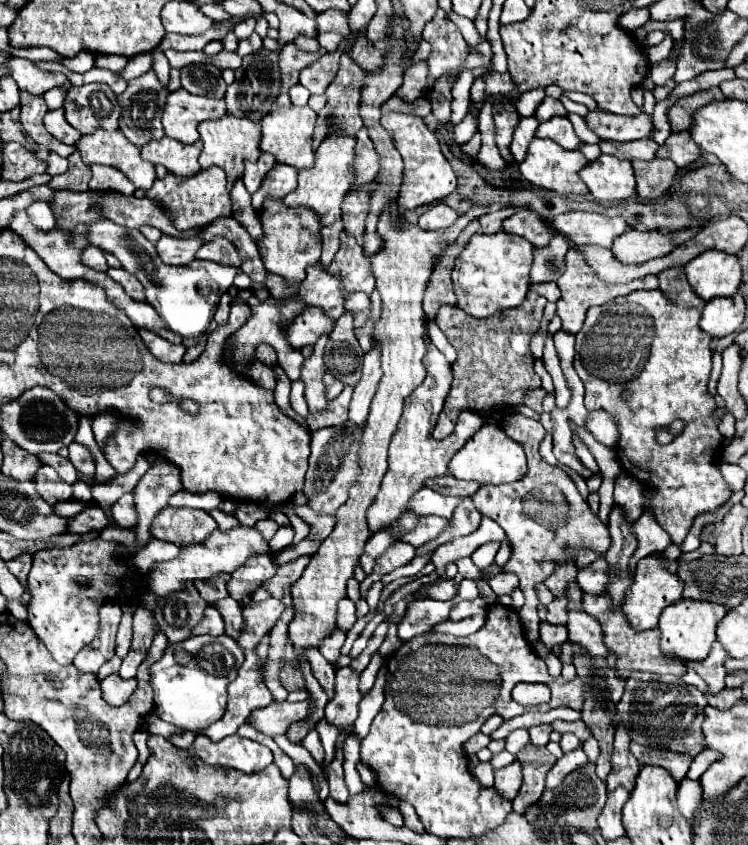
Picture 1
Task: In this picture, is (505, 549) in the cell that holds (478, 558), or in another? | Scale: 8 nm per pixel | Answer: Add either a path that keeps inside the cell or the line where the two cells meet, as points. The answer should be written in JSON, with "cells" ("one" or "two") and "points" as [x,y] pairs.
{"cells":"two","points":[[493,564],[495,556],[500,548],[501,542]]}

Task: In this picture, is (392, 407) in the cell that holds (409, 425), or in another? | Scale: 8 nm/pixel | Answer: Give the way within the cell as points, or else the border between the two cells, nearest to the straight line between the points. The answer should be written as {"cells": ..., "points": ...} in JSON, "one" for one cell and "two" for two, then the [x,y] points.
{"cells":"two","points":[[385,474],[389,468],[389,447],[403,414],[405,399],[426,379],[424,363]]}

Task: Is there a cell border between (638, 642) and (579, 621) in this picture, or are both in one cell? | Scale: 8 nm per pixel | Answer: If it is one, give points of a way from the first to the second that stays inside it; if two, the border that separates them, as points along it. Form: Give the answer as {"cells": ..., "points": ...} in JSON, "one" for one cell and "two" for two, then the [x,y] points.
{"cells":"two","points":[[583,592],[583,609],[601,623],[605,645],[609,651],[616,655],[617,668],[614,672]]}

